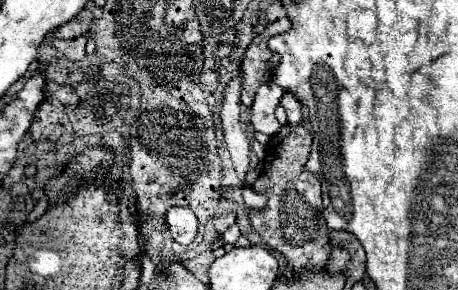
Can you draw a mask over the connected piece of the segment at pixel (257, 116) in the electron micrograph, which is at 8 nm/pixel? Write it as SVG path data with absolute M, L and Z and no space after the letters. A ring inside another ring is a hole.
M274 82L262 84L258 88L254 104L250 108L250 120L252 120L254 130L264 132L268 136L274 136L280 130L280 124L274 116L274 108L278 106L282 96L284 96L284 90Z

